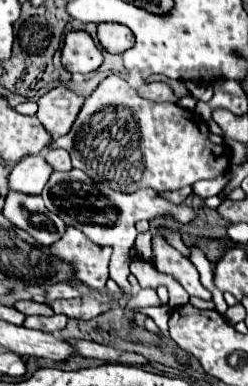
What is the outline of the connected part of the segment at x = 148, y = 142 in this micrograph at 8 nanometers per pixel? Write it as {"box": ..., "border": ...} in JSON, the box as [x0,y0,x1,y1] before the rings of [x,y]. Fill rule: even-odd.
{"box":[46,75,230,193],"border":[[[108,75],[108,77],[96,87],[96,91],[94,91],[90,97],[86,97],[86,101],[84,101],[84,105],[82,105],[82,111],[78,113],[78,119],[74,121],[74,127],[68,131],[68,135],[62,135],[62,137],[54,139],[54,143],[52,143],[50,147],[46,147],[46,151],[50,151],[50,149],[60,149],[60,147],[70,153],[70,157],[72,157],[72,167],[84,171],[84,173],[90,175],[94,181],[98,181],[98,183],[102,183],[102,185],[106,185],[106,187],[112,187],[114,191],[124,191],[124,193],[134,193],[134,191],[138,191],[138,189],[148,189],[148,187],[154,189],[154,191],[158,191],[158,193],[160,193],[160,191],[176,191],[176,189],[182,189],[182,187],[186,187],[186,185],[192,185],[192,183],[196,183],[196,181],[200,181],[200,179],[216,179],[216,177],[224,175],[224,173],[230,169],[230,151],[228,151],[228,147],[226,147],[224,143],[216,145],[216,143],[210,141],[208,123],[206,123],[200,115],[196,115],[194,111],[182,109],[182,107],[178,107],[176,103],[152,103],[152,101],[148,101],[148,99],[138,97],[136,91],[128,85],[128,81],[122,79],[120,75]]]}

